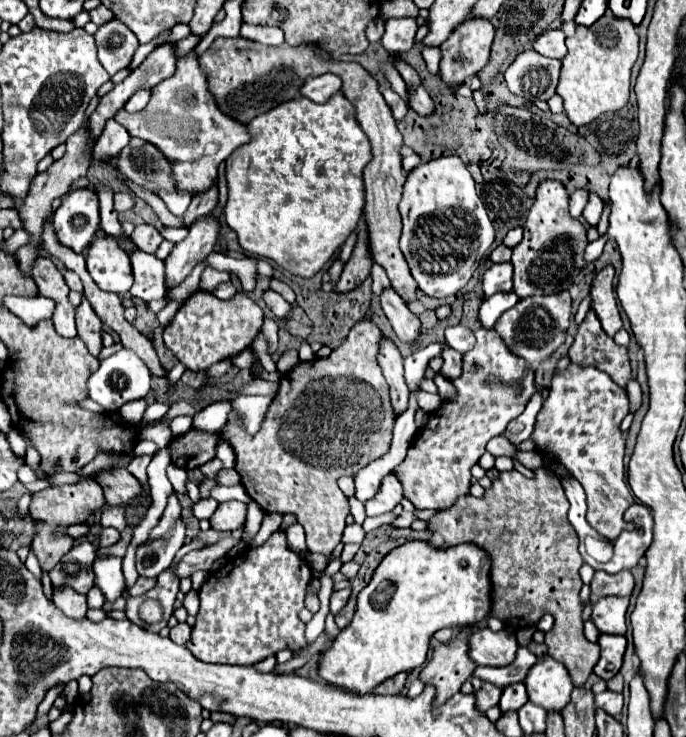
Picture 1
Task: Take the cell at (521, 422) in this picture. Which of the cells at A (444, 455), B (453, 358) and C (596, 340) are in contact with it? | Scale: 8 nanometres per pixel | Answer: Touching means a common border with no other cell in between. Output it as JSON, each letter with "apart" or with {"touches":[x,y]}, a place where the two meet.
{"A":{"touches":[519,414]},"B":"apart","C":"apart"}

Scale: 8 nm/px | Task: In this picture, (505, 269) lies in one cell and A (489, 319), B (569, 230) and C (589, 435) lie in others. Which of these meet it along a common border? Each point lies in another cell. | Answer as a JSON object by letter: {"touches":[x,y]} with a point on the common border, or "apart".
{"A":{"touches":[498,292]},"B":{"touches":[512,275]},"C":"apart"}

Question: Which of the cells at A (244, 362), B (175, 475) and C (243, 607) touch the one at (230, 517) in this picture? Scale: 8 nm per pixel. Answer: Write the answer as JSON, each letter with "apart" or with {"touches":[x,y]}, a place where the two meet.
{"A":"apart","B":"apart","C":"apart"}

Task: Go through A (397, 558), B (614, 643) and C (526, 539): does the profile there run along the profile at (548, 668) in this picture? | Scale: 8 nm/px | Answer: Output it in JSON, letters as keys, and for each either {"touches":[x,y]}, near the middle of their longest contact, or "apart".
{"A":"apart","B":"apart","C":{"touches":[565,667]}}

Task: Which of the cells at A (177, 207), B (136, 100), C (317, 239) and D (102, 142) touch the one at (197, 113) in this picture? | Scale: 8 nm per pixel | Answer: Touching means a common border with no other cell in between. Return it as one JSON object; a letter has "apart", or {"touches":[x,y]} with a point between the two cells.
{"A":{"touches":[185,191]},"B":{"touches":[141,109]},"C":{"touches":[242,143]},"D":{"touches":[123,126]}}

